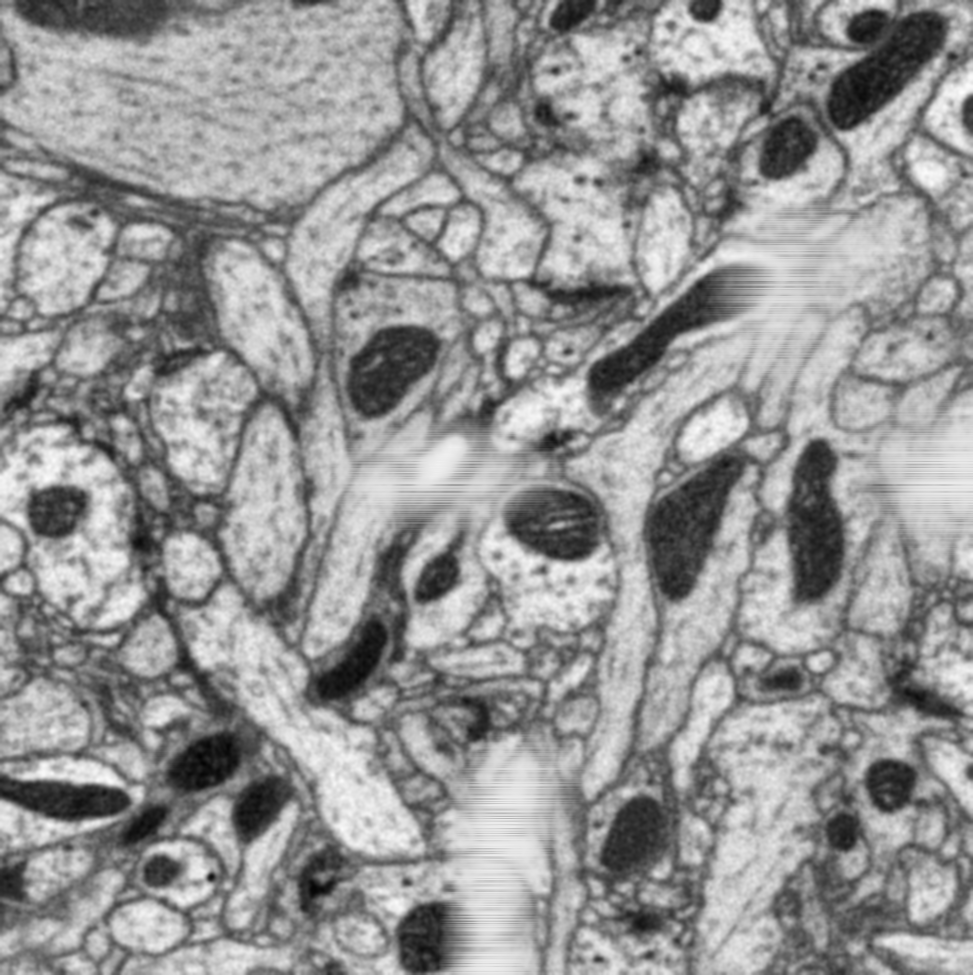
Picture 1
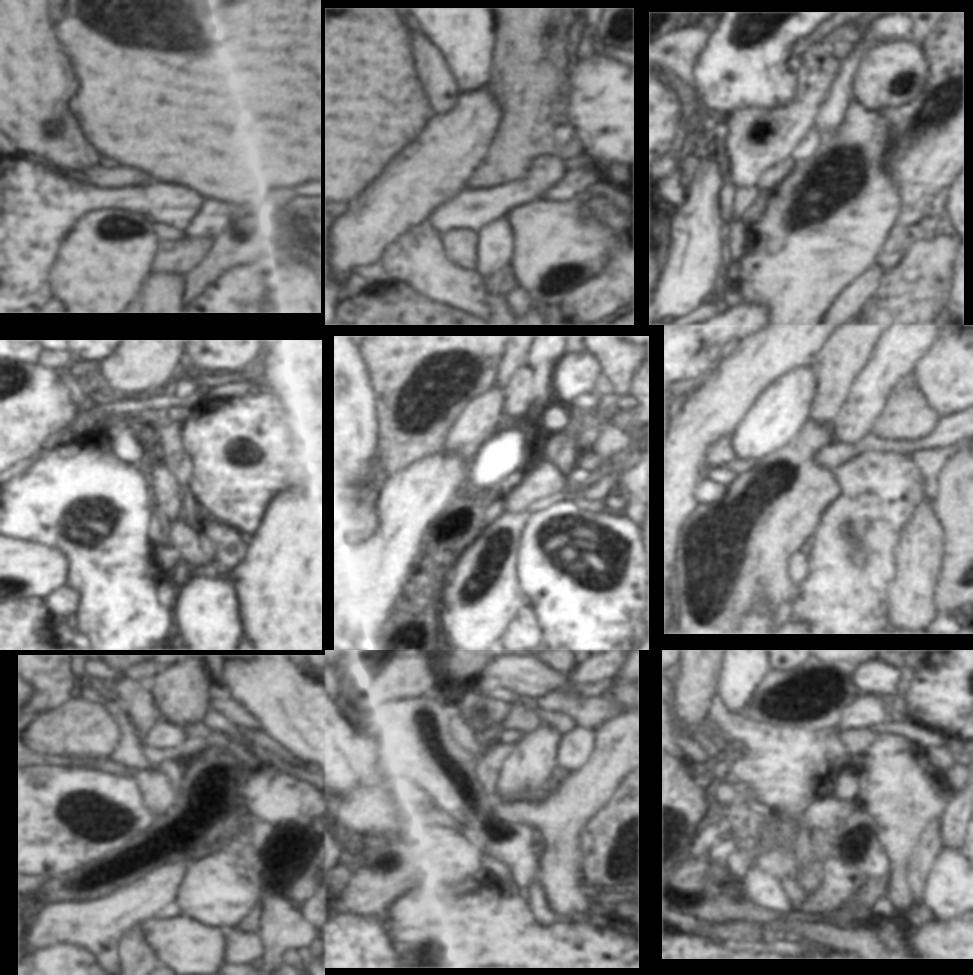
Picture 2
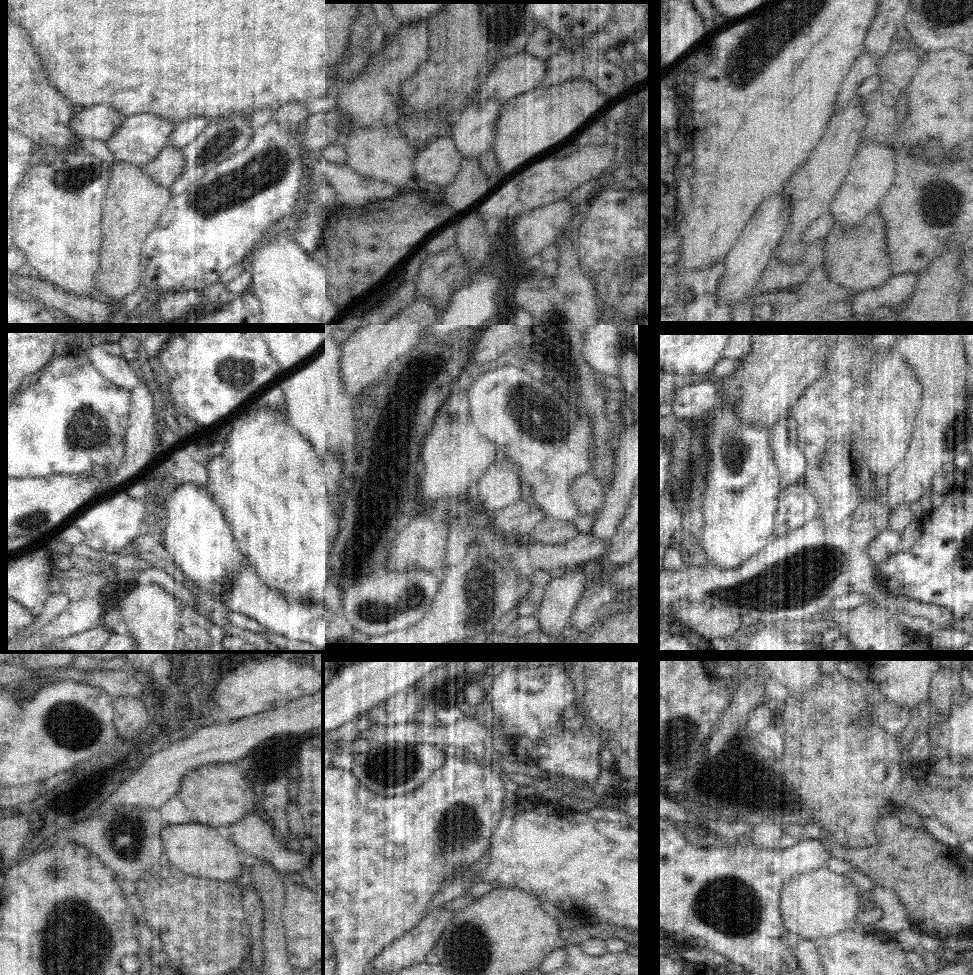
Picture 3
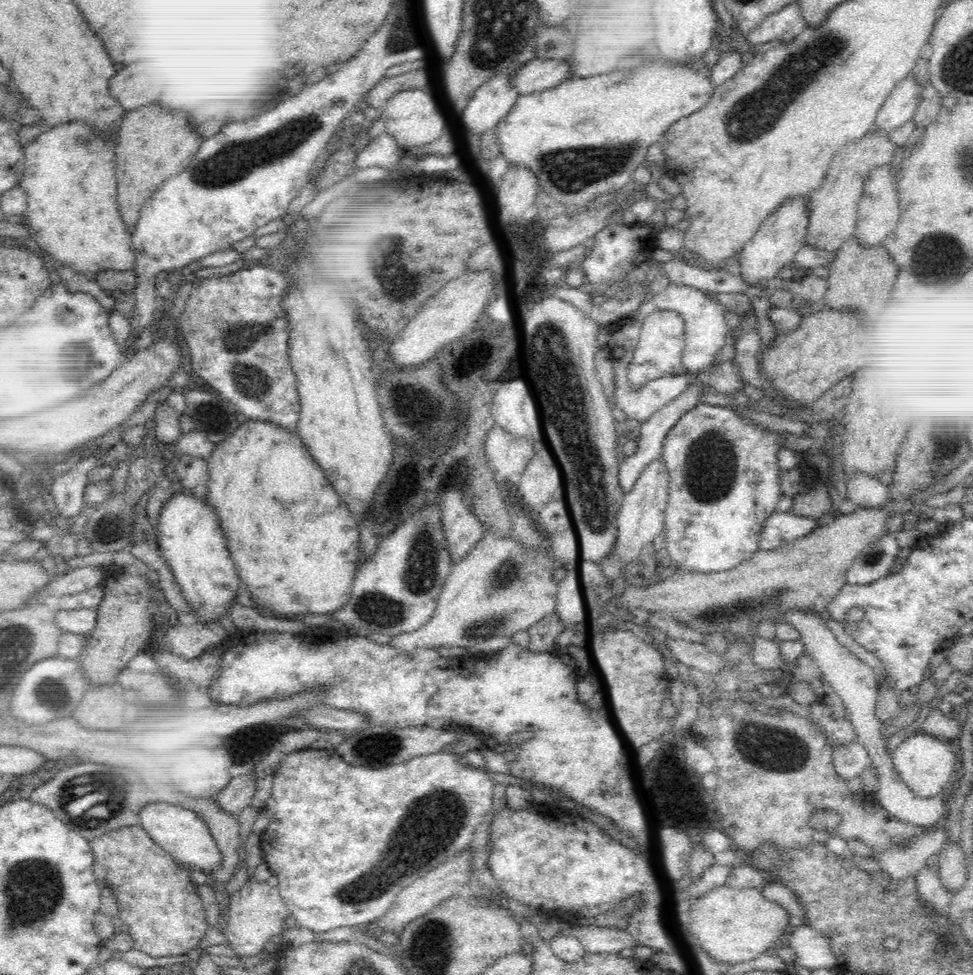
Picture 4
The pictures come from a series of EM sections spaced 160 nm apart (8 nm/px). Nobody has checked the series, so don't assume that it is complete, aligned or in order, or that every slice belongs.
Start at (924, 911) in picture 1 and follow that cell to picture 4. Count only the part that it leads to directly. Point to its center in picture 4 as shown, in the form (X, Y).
(925, 763)

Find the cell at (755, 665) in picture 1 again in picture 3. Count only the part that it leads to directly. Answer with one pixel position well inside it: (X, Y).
(796, 506)

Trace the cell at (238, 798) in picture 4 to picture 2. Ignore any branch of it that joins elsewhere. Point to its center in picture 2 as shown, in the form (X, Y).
(241, 948)

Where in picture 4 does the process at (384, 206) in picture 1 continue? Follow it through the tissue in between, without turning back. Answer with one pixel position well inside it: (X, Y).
(538, 75)

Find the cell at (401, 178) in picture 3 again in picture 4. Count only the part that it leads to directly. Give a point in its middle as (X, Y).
(412, 116)

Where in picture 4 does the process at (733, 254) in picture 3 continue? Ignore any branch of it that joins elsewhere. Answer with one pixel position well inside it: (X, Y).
(771, 249)

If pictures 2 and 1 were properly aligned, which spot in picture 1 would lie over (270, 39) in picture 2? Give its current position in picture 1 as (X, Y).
(225, 48)

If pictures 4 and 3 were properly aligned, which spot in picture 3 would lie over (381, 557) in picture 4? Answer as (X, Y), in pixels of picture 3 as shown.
(371, 551)

